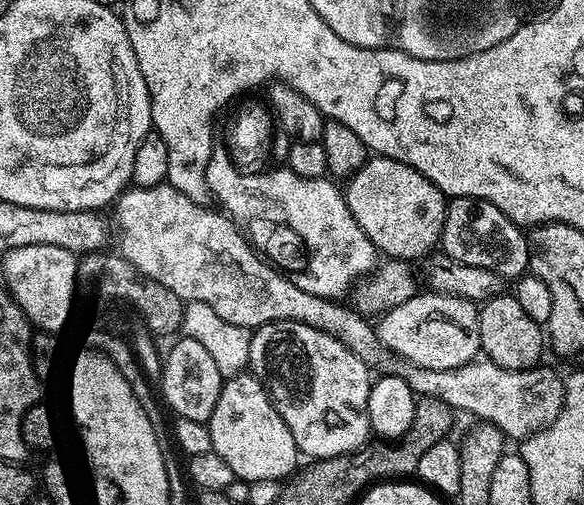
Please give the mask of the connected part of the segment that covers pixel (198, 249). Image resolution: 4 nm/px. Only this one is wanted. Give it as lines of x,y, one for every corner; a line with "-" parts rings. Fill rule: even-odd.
170,185
136,186
125,189
116,199
114,209
116,211
112,214
112,222
116,225
117,248
115,249
121,258
125,258
141,274
153,278
158,284
172,290
185,303
201,302
214,308
214,312
218,312
218,316
222,316
222,320
230,324
255,328
255,326
267,327
269,324
281,322
306,322
327,334
333,334
369,368
376,369
377,366
384,374
405,378
416,395
441,398
455,411
465,410
476,418
482,418
478,420
483,423
496,426
509,439
523,440
531,434
542,432
548,426
553,426
564,411
564,378
556,375
552,370
544,370
545,368
507,370
487,360
473,360
453,370
435,370
415,366
413,362
397,358
382,345
380,337
376,334
375,325
364,315
353,310
351,305
344,303
343,306
343,301
302,292
302,288
298,288
298,284
294,284
287,274
277,270
271,262
257,253
252,243
242,233
241,227
227,214
219,209
212,210
211,205
203,206
190,200
190,196
178,192

